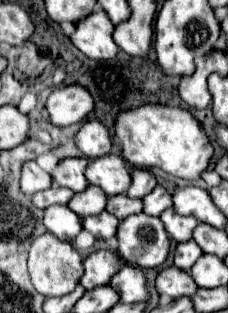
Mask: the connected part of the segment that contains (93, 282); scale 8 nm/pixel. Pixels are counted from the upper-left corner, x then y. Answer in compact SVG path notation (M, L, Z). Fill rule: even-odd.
M108 250L92 252L84 260L84 276L82 276L80 284L86 290L98 288L98 286L106 286L110 282L110 278L120 270L118 262L120 260L118 260L118 256L114 252L108 252Z

